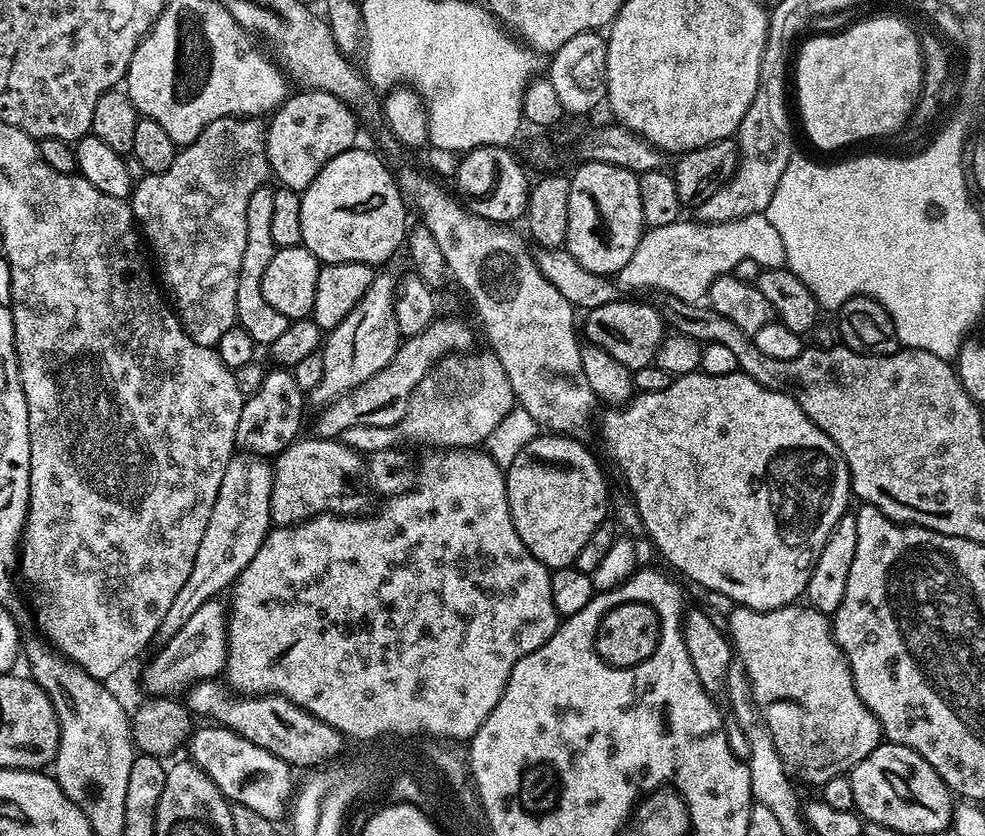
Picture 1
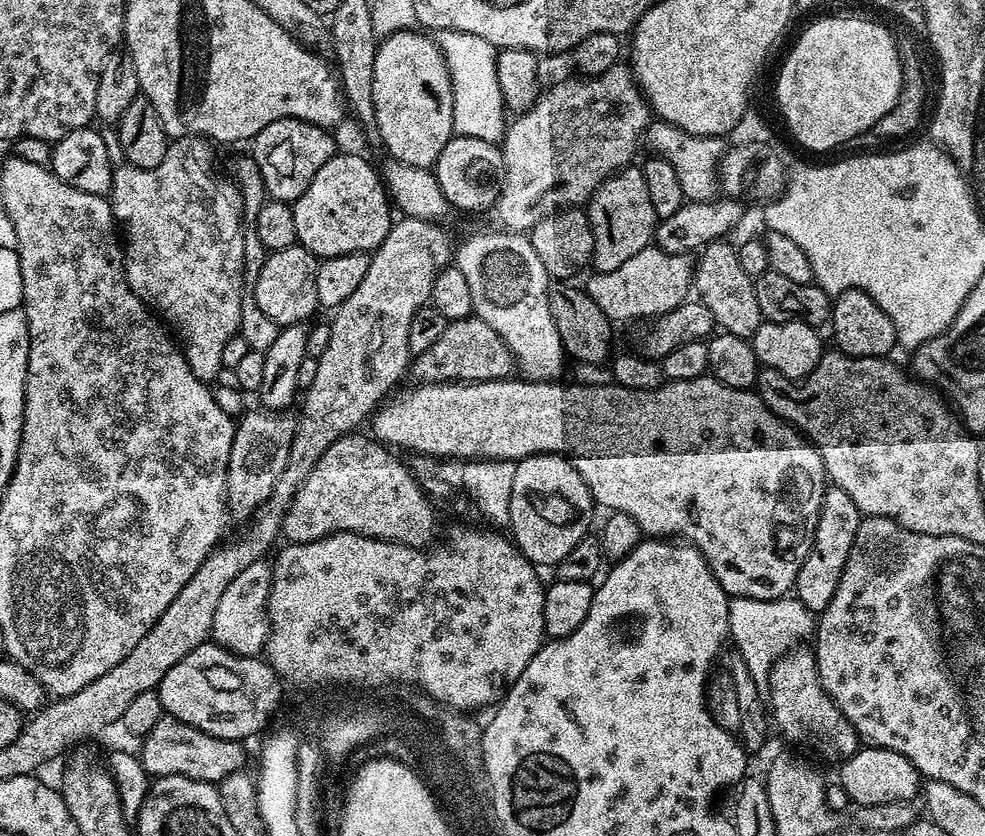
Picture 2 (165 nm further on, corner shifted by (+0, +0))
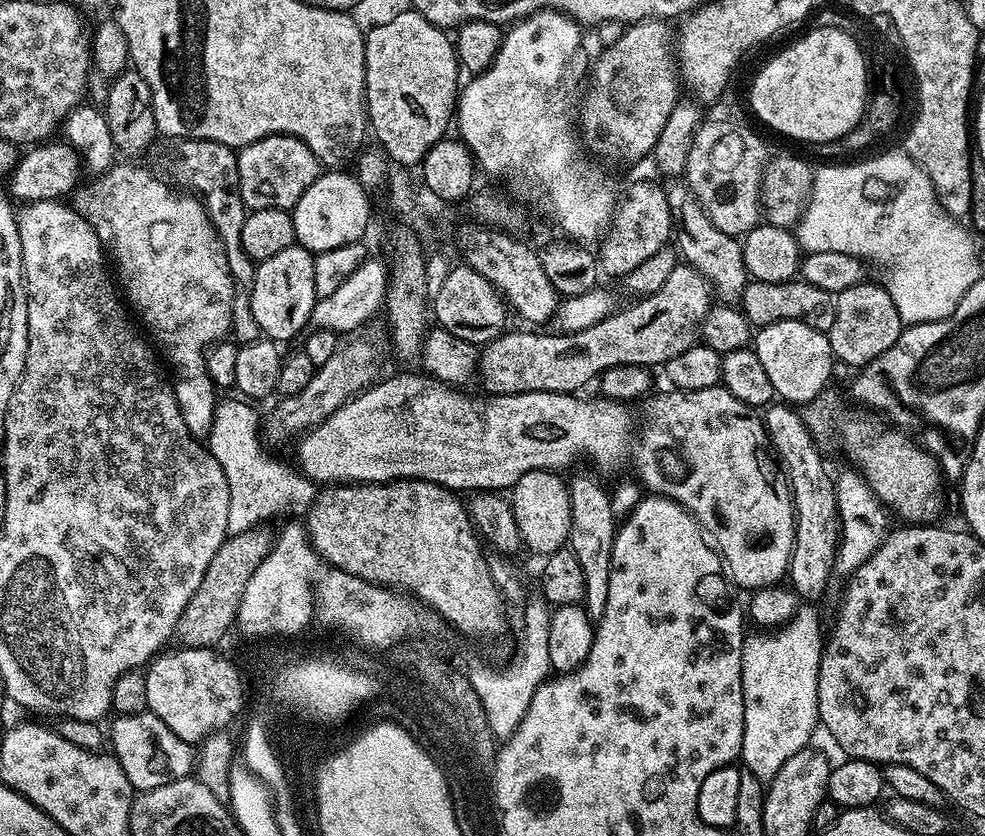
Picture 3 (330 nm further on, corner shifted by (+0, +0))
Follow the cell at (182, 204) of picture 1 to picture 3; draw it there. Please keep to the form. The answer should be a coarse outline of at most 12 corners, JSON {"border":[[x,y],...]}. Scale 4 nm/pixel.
{"border":[[116,162],[86,218],[192,439],[236,287],[203,203]]}

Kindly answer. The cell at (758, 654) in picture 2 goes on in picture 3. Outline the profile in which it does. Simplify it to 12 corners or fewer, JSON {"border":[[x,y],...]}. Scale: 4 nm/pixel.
{"border":[[804,602],[742,650],[743,767],[771,782],[818,728],[826,632]]}

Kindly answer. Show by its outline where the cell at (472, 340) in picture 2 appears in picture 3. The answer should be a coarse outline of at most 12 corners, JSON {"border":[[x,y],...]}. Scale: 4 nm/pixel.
{"border":[[677,263],[662,290],[567,334],[483,345],[492,394],[579,393],[610,366],[698,343],[714,293]]}

